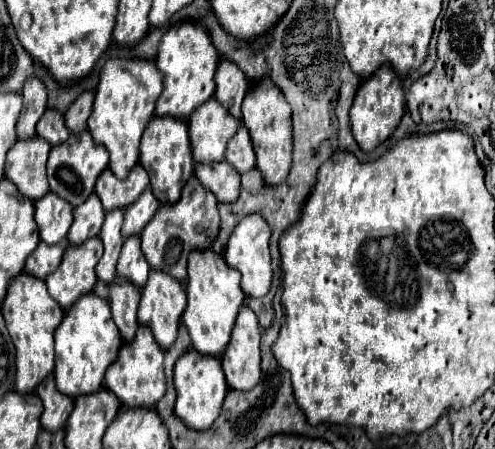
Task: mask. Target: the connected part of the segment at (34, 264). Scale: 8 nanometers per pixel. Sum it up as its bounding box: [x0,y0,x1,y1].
[25,243,65,279]

